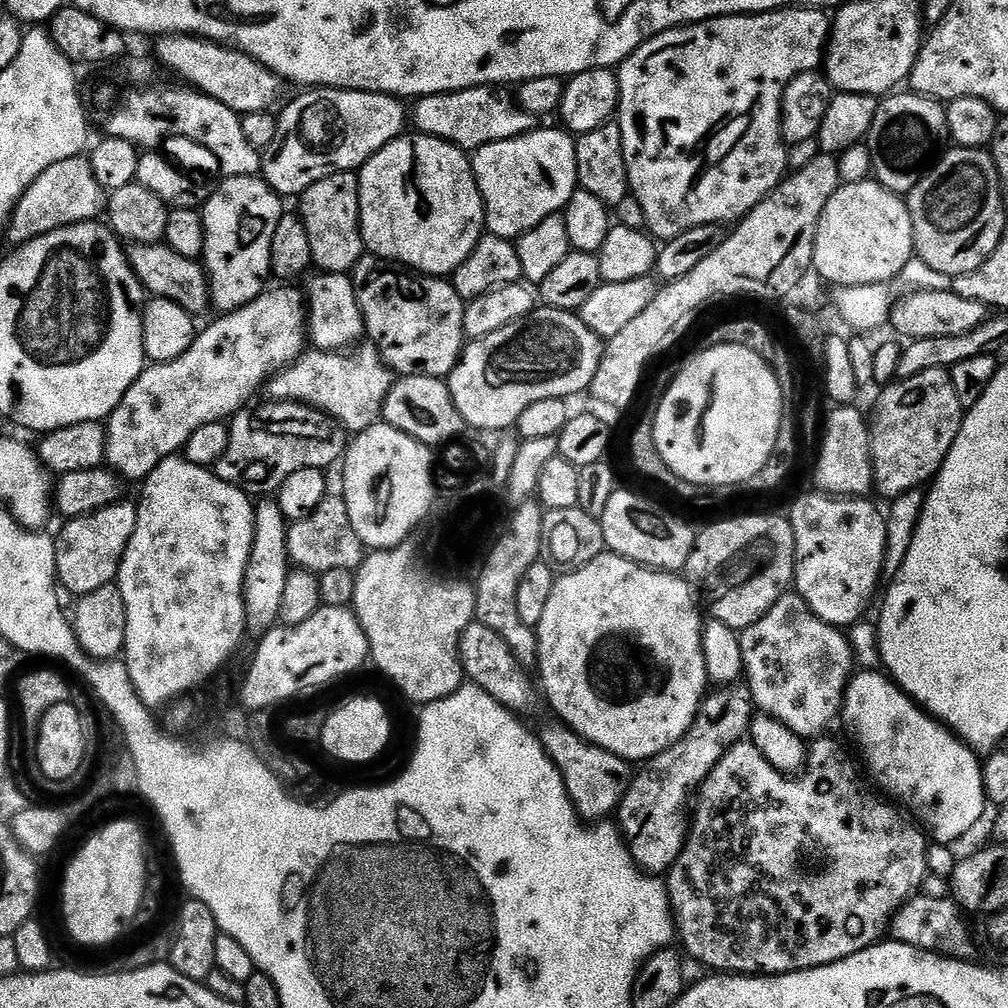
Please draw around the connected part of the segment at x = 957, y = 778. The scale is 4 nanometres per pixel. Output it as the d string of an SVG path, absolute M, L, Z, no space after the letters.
M866 670L859 676L862 682L862 700L854 700L852 696L845 699L842 724L844 720L849 734L856 739L856 744L864 755L863 767L866 772L868 767L867 775L869 777L872 775L876 779L875 787L885 797L891 798L897 805L905 804L900 806L907 809L919 821L923 831L937 845L948 846L953 843L951 840L962 839L983 818L984 808L986 809L981 757L973 752L956 733L944 727L941 721L929 716L923 708L909 699L883 671Z

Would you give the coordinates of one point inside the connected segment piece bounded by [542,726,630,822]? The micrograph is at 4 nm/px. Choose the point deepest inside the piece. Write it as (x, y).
(596, 780)

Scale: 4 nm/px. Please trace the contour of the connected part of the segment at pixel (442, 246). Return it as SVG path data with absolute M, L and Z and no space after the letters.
M405 134L394 142L390 142L382 150L378 150L378 154L374 154L374 158L367 160L363 168L359 169L360 232L364 236L365 249L381 261L395 262L397 265L405 264L406 267L413 268L413 270L408 270L416 274L423 274L428 278L448 278L451 277L458 266L462 266L462 262L466 262L466 258L470 258L474 246L480 241L481 236L485 235L484 199L478 190L478 182L476 181L476 175L472 169L469 153L465 152L463 148L454 146L450 142L439 140L437 136L416 134L412 135L412 137L411 135L412 134Z

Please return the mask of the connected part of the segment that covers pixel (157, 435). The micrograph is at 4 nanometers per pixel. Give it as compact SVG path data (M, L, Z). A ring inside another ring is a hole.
M265 291L257 300L237 312L221 315L177 360L145 367L143 374L126 390L122 402L108 417L108 445L104 451L106 464L117 477L125 481L143 482L167 456L177 455L188 443L194 430L207 424L227 421L237 412L247 409L256 391L285 368L291 368L306 351L306 304L296 292Z

